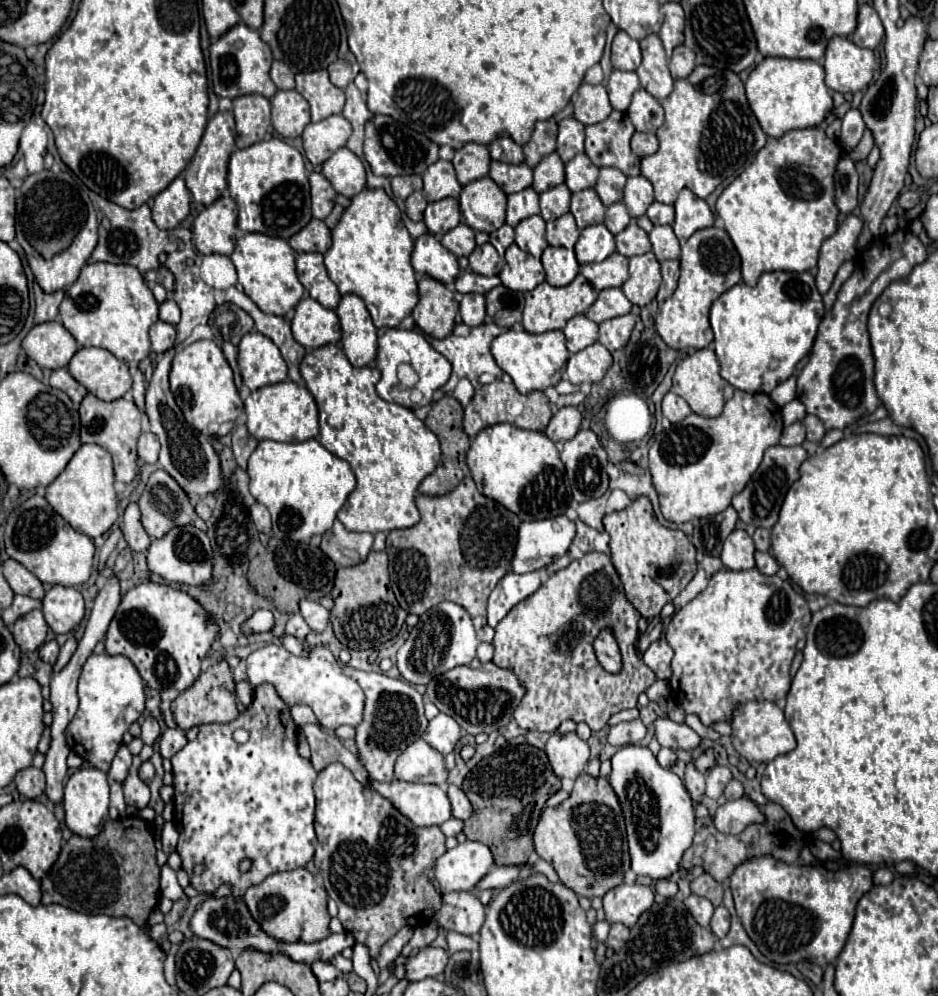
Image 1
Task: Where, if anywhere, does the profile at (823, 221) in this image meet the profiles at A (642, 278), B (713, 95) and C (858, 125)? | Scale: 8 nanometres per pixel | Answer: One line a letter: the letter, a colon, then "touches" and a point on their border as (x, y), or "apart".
A: apart
B: touches (754, 157)
C: touches (840, 145)

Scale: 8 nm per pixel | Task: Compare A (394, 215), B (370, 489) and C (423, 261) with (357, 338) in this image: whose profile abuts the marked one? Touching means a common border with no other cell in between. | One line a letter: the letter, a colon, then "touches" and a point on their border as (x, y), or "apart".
A: touches (365, 306)
B: touches (351, 363)
C: apart

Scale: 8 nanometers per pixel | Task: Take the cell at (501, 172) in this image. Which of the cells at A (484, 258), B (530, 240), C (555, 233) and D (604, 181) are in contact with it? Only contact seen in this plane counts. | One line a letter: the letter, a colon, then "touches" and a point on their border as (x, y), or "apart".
A: apart
B: apart
C: apart
D: apart

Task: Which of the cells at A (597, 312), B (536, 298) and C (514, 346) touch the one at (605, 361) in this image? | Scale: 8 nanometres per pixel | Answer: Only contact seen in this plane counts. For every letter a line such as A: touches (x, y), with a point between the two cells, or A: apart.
A: apart
B: apart
C: touches (565, 365)

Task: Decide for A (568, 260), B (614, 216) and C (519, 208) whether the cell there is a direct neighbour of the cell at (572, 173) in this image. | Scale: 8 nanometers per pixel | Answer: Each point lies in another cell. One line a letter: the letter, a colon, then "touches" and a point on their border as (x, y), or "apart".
A: apart
B: apart
C: apart

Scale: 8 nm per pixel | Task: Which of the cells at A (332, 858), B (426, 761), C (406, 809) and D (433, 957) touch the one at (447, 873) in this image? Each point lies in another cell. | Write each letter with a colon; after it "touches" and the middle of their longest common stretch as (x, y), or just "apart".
A: touches (438, 857)
B: apart
C: apart
D: apart

